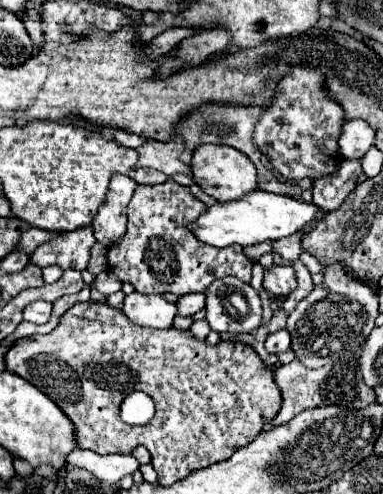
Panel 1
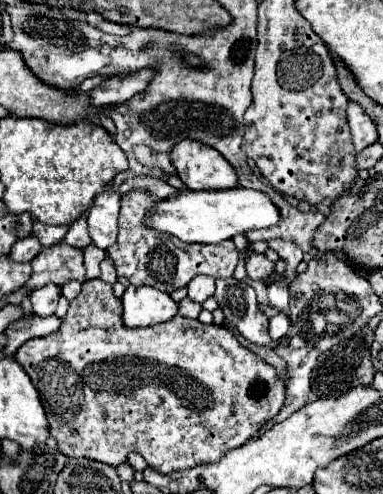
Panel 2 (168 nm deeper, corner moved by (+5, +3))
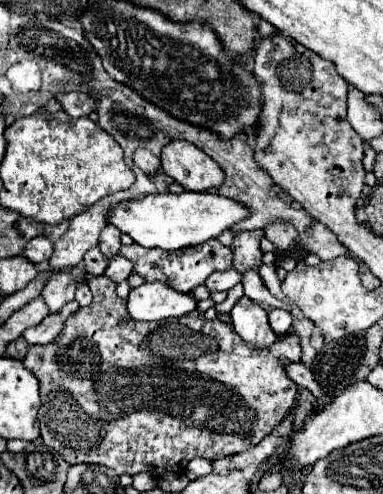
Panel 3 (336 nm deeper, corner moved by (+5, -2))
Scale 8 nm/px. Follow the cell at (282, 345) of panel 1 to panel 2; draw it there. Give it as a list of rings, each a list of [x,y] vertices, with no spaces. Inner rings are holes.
[[[276,314],[274,318],[270,318],[270,338],[272,342],[280,342],[286,334],[288,334],[288,328],[290,328],[290,322],[288,322],[288,316],[286,314]]]

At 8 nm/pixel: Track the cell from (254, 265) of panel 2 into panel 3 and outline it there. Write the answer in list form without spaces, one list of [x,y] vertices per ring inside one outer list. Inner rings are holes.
[[[260,229],[254,231],[242,231],[234,233],[234,241],[230,245],[230,251],[234,255],[234,269],[240,273],[246,273],[254,267],[260,267],[260,241],[264,239],[264,233]]]

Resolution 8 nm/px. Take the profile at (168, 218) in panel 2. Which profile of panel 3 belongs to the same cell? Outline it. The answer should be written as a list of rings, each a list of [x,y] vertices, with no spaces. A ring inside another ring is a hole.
[[[184,191],[180,195],[174,195],[174,193],[150,193],[150,195],[144,195],[142,199],[136,199],[136,201],[122,201],[122,203],[118,203],[118,205],[108,209],[106,223],[118,227],[120,233],[130,235],[134,239],[134,243],[138,243],[142,247],[158,247],[158,249],[164,249],[164,251],[176,251],[176,249],[198,245],[198,243],[204,243],[206,239],[218,237],[224,229],[230,229],[234,223],[238,223],[246,215],[248,215],[248,211],[240,203],[236,203],[232,199],[226,199],[222,195]]]

